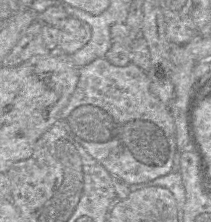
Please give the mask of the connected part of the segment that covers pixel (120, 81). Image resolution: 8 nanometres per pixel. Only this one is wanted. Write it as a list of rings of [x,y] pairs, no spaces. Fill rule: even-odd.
[[[97,58],[79,68],[76,88],[56,123],[126,184],[148,182],[172,170],[176,153],[174,118],[169,106],[151,93],[150,83],[148,71],[133,63],[119,67]]]

